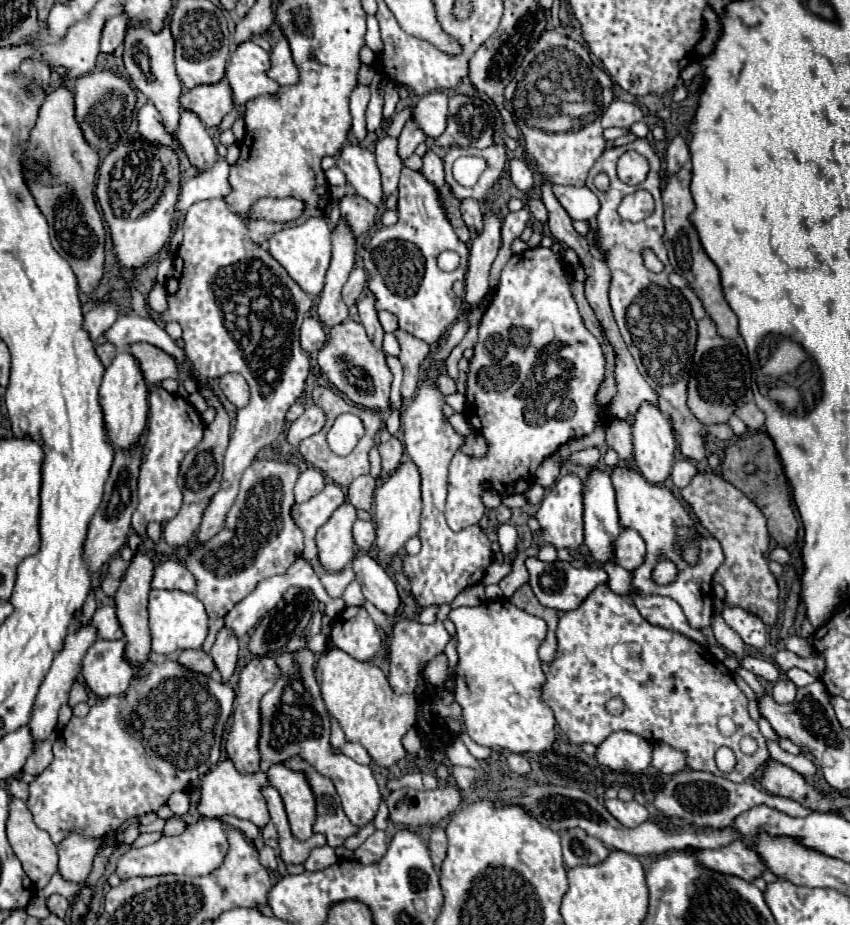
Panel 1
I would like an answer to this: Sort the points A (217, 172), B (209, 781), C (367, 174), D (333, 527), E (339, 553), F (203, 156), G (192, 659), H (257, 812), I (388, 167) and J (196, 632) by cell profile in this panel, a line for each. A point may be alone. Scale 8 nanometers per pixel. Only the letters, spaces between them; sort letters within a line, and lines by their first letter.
A
B H
C
D E
F
G
I
J

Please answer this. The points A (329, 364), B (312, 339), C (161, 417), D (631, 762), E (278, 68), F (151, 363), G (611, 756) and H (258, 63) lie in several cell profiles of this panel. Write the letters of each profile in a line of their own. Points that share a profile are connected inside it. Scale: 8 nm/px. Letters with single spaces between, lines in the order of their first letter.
A
B
C
D G
E
F
H

